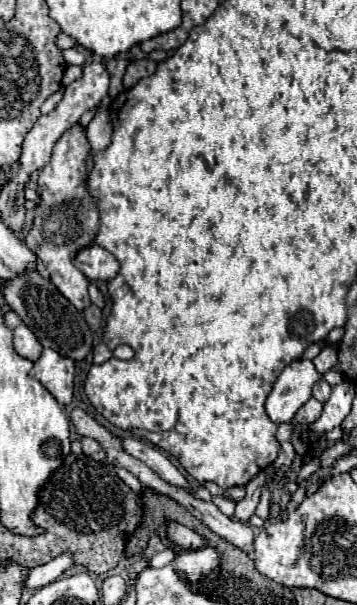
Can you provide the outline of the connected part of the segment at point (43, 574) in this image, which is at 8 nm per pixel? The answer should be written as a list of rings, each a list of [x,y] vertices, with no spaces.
[[[63,552],[63,554],[55,556],[51,562],[43,564],[43,566],[35,566],[35,568],[31,568],[25,586],[31,586],[31,588],[47,586],[49,582],[61,578],[63,572],[65,572],[67,568],[73,568],[73,566],[75,566],[73,554],[71,554],[71,552]]]

